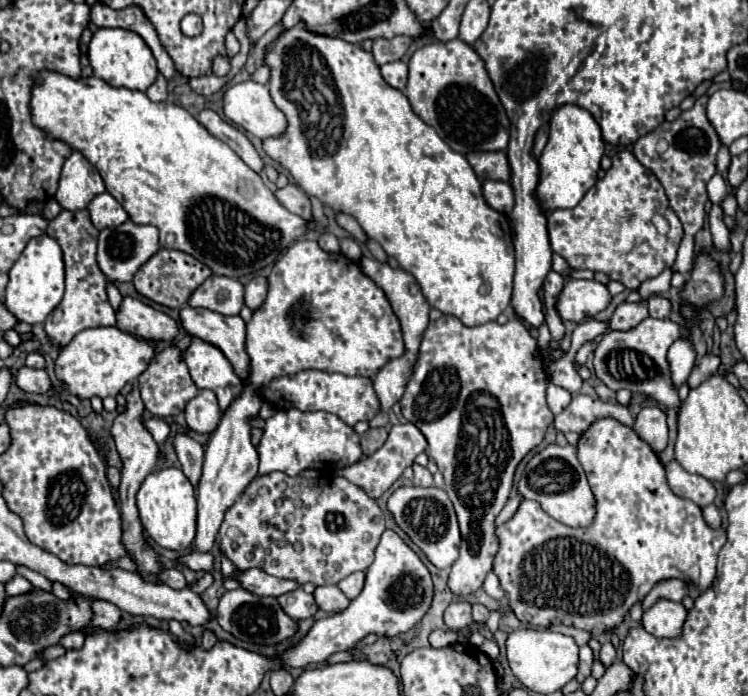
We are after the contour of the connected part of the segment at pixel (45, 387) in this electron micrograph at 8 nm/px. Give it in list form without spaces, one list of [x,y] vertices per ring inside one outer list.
[[[22,367],[16,373],[16,385],[26,393],[48,393],[52,387],[52,381],[44,369]]]

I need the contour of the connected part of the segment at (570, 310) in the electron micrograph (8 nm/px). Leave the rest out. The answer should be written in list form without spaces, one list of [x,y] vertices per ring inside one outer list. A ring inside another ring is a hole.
[[[568,279],[562,287],[562,291],[556,297],[556,311],[562,321],[574,321],[582,323],[610,303],[610,293],[606,285],[598,281],[586,281],[586,279]]]

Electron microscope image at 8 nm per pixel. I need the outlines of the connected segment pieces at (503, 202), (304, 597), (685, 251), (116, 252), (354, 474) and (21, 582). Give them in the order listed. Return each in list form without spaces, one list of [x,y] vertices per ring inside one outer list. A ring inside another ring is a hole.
[[[486,179],[482,183],[482,195],[484,195],[486,203],[500,213],[510,213],[514,207],[514,191],[512,191],[510,183]]]
[[[294,589],[290,593],[284,593],[278,597],[278,603],[282,605],[282,609],[292,617],[292,619],[306,619],[306,617],[312,617],[318,607],[312,599],[310,593],[306,593],[304,589]]]
[[[702,95],[700,99],[696,99],[694,107],[690,111],[682,111],[682,115],[676,121],[672,123],[664,121],[656,131],[640,137],[634,143],[636,159],[658,177],[658,181],[666,191],[670,207],[674,209],[674,213],[684,225],[684,239],[678,247],[678,259],[672,267],[672,271],[680,271],[680,273],[688,273],[694,263],[694,235],[702,229],[706,219],[706,211],[704,211],[704,205],[708,201],[706,183],[716,173],[716,153],[722,145],[716,131],[712,131],[712,125],[708,123],[706,103],[708,103],[708,95]],[[660,139],[668,141],[668,149],[664,153],[656,151],[656,143]]]
[[[124,221],[118,227],[108,227],[100,231],[98,239],[98,267],[106,275],[108,281],[132,281],[134,273],[160,249],[156,227],[152,225],[136,225],[134,221]]]
[[[412,423],[394,425],[394,427],[390,429],[390,433],[388,433],[386,443],[384,443],[376,453],[364,457],[362,461],[358,461],[358,463],[354,463],[354,465],[350,465],[350,467],[340,469],[340,475],[346,477],[348,481],[352,481],[354,485],[362,487],[372,499],[378,499],[378,497],[402,475],[402,471],[414,463],[414,457],[416,457],[418,453],[422,453],[422,451],[426,449],[426,445],[428,445],[428,443],[426,443],[424,435],[420,433],[420,429],[418,429],[416,425],[412,425]]]
[[[14,575],[4,587],[6,587],[8,595],[22,595],[22,593],[28,593],[28,591],[34,591],[35,589],[22,575]]]

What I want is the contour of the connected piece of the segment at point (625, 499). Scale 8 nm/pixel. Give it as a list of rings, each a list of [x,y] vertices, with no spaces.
[[[612,417],[594,421],[578,441],[578,461],[588,475],[596,499],[596,515],[588,527],[574,529],[558,523],[542,511],[540,503],[526,499],[518,513],[496,529],[500,551],[494,559],[494,573],[506,591],[510,609],[526,627],[546,629],[554,623],[564,623],[598,635],[620,625],[628,609],[662,579],[684,579],[686,583],[698,585],[702,591],[712,585],[716,557],[726,543],[726,531],[710,529],[696,503],[672,493],[658,455],[632,427],[626,427]]]

